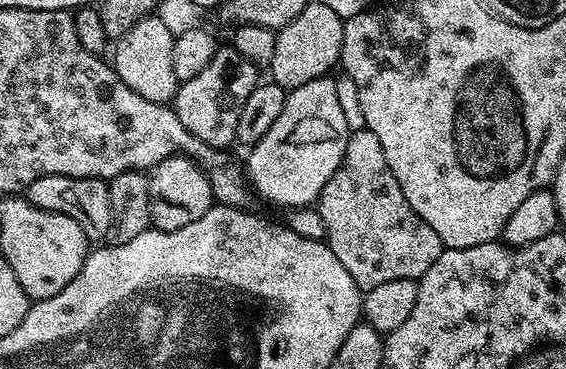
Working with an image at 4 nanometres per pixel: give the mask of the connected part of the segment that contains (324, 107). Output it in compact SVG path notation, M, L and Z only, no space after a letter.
M331 75L314 78L306 86L291 89L285 95L282 114L261 140L251 145L246 159L246 175L255 193L284 204L285 209L312 206L320 199L320 191L330 182L334 170L346 154L350 129L338 102L336 80Z

